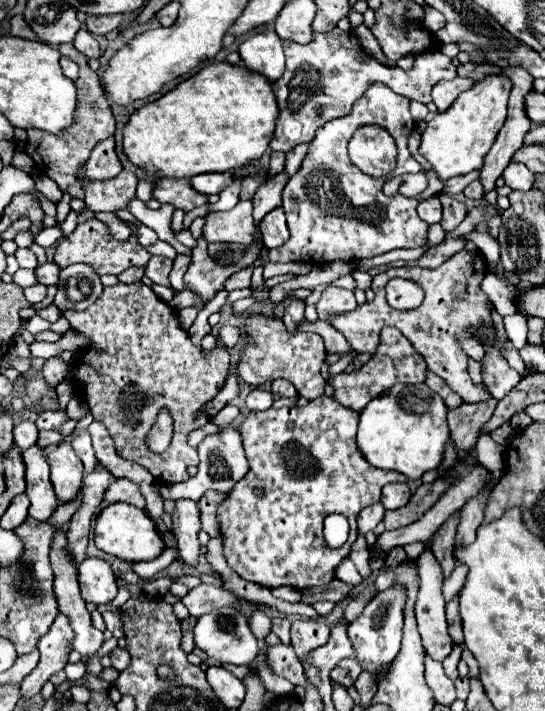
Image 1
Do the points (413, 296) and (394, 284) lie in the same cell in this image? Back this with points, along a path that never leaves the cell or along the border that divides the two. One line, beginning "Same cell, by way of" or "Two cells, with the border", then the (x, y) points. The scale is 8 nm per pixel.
Same cell, by way of (404, 290)

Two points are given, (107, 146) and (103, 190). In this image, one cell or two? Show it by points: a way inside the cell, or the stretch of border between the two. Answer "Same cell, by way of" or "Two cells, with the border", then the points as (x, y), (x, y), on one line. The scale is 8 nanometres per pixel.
Two cells, with the border (83, 168), (83, 178), (85, 178), (85, 180), (92, 180), (97, 182), (113, 179), (114, 177), (116, 177), (116, 175), (119, 175), (123, 170)

